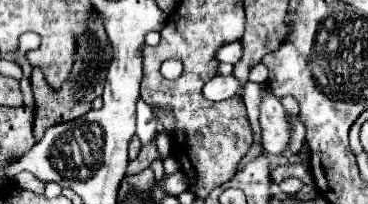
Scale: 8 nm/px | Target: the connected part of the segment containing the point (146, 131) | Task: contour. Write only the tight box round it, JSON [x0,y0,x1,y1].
[137,100,157,146]

